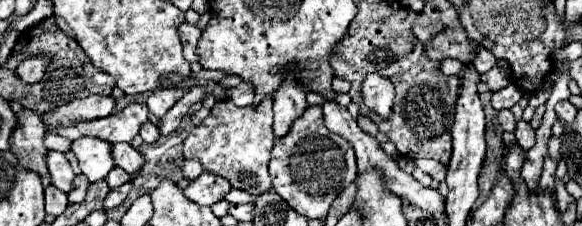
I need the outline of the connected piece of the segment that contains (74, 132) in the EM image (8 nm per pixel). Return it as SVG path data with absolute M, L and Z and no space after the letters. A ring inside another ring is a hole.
M129 104L121 112L115 112L107 118L97 118L89 122L73 122L61 128L53 128L45 124L45 130L65 136L69 140L77 140L81 136L95 136L95 138L117 144L117 142L131 142L139 134L143 122L147 122L147 106Z

